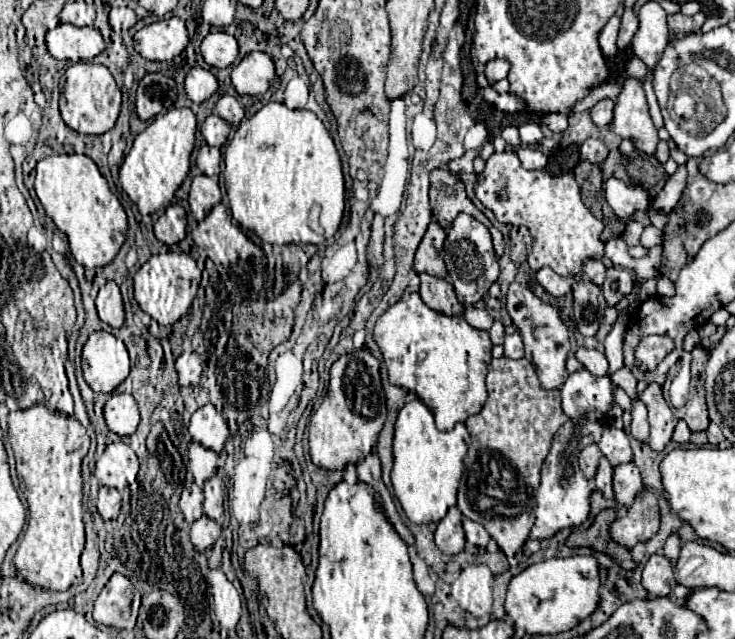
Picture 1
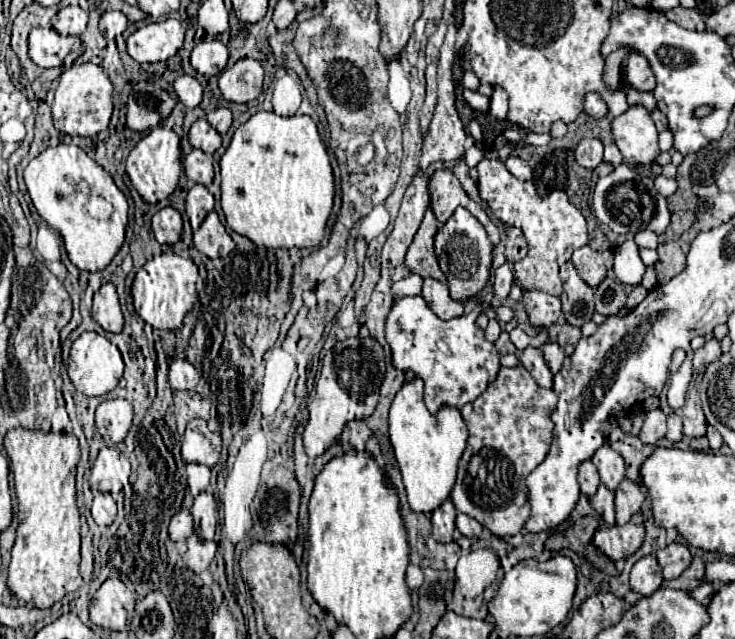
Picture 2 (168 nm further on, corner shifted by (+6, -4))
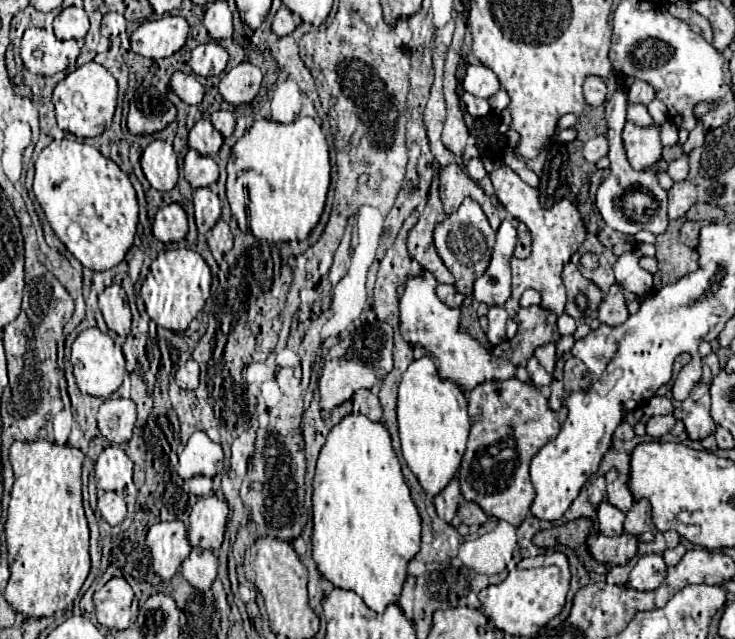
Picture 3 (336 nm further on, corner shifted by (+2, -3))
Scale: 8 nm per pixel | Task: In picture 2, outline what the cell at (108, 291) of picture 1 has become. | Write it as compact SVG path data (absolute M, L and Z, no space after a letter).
M104 283L94 293L92 317L94 317L96 323L102 325L104 331L110 331L110 333L120 333L122 331L124 315L122 315L122 309L120 309L116 287L112 283Z

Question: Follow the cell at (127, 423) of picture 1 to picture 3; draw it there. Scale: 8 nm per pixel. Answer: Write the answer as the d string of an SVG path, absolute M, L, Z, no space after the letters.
M108 398L98 410L98 430L114 444L132 438L136 422L136 404L130 398Z

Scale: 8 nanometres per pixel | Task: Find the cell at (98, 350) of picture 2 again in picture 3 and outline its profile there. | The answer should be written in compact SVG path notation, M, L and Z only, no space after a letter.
M88 328L78 334L78 338L72 344L72 366L74 366L74 378L82 394L96 396L96 398L108 398L112 392L116 392L122 384L122 376L126 372L124 368L124 354L114 344L114 340L100 332L98 328Z

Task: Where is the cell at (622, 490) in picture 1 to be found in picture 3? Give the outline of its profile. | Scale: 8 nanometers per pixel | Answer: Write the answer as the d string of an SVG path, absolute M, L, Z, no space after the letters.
M646 498L634 500L632 508L626 514L624 530L630 534L636 534L640 540L652 540L654 528L652 528L652 506Z

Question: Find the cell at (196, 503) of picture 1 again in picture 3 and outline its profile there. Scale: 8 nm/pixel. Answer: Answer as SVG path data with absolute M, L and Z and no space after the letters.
M182 520L154 524L146 536L146 544L152 554L152 566L162 578L174 576L192 548L188 542L188 526Z

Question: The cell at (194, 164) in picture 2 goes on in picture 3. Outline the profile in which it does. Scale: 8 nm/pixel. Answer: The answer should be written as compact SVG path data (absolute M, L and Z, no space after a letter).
M190 150L184 158L184 174L192 188L210 186L218 180L218 164L214 162L214 158Z

